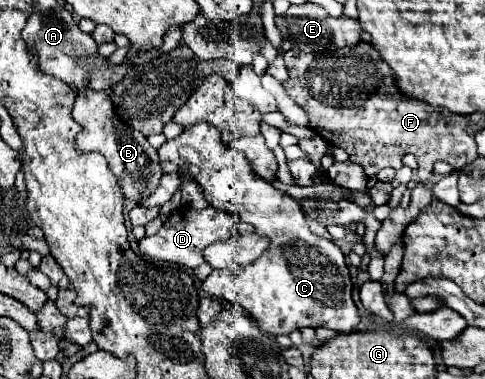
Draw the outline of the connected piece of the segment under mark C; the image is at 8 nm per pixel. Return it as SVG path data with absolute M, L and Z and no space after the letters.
M197 122L189 128L185 128L177 138L167 140L163 144L163 148L159 150L159 158L161 158L161 166L163 172L183 172L181 168L185 168L203 188L205 198L211 206L215 208L223 208L231 214L237 214L239 220L251 224L251 226L277 226L275 228L275 236L267 248L267 252L253 264L241 268L239 272L231 272L231 270L213 270L205 280L203 280L203 290L213 296L213 298L221 298L233 304L239 304L241 308L245 308L253 320L259 322L259 328L267 334L291 334L293 330L301 330L301 328L317 328L317 326L325 326L337 332L353 332L359 324L359 310L351 298L353 292L353 282L351 282L351 274L345 262L343 252L339 250L339 246L327 238L321 238L317 234L313 234L309 230L309 224L301 212L301 206L297 204L297 200L293 200L291 196L275 190L269 182L265 182L263 178L259 178L249 162L245 160L243 152L237 152L235 148L229 148L221 142L221 134L215 126L211 126L209 122Z

